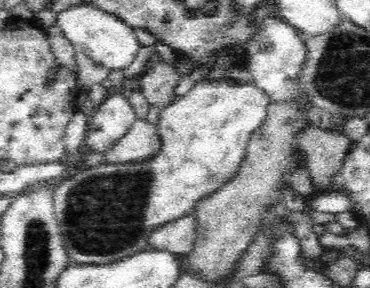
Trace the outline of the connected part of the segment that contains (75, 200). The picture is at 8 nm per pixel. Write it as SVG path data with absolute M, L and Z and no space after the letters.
M231 77L218 80L218 82L205 78L197 82L184 96L176 98L173 103L160 110L157 133L161 136L161 147L153 157L137 163L103 163L97 167L88 167L68 179L56 182L53 189L55 217L61 230L66 252L72 263L112 264L116 260L122 260L128 258L128 256L134 256L138 252L150 250L148 236L150 236L152 230L163 224L168 224L168 222L172 222L176 218L193 214L198 200L202 200L204 196L216 192L220 186L231 182L231 179L238 175L237 172L240 164L242 164L242 160L244 160L247 154L248 142L251 139L252 133L266 121L268 114L267 107L270 102L271 100L268 98L268 95L253 84L253 82L250 84L241 84L237 80L231 79Z

